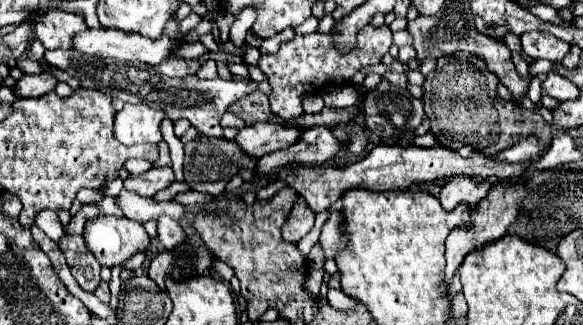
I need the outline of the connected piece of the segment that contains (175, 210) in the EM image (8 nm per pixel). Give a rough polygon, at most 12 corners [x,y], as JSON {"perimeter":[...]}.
{"perimeter":[[122,189],[116,205],[128,219],[146,223],[158,215],[180,219],[176,201],[156,201]]}

